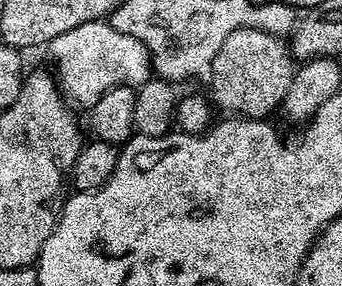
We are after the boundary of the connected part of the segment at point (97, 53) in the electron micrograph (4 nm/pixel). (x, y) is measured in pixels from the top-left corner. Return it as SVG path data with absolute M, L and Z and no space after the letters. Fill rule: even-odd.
M106 19L73 26L73 30L51 40L49 51L62 95L72 105L80 104L83 110L91 109L97 98L111 88L138 86L153 76L151 55L147 53L146 46L129 34L121 34L121 30L114 28Z

